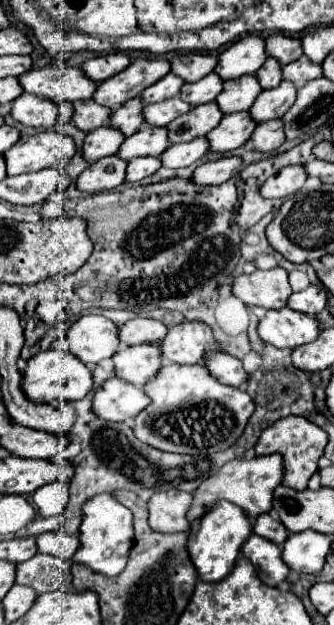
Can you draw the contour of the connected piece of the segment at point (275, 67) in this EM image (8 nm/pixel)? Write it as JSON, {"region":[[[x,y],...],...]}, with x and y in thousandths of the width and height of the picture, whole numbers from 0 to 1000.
{"region":[[[796,94],[778,114],[766,114],[766,126],[784,142],[814,142],[844,130],[844,104],[826,94]]]}

